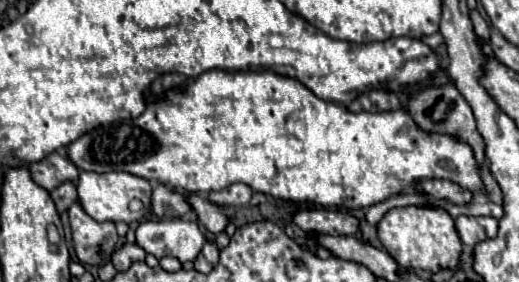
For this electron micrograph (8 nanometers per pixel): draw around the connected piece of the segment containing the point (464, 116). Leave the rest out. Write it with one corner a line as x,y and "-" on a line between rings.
445,83
445,85
425,85
421,91
409,95
407,113
413,117
413,121
417,123
419,129
423,129
423,131
427,131
427,133
451,135
451,137
455,137
457,141
471,145
473,155
475,155
475,161
477,161
477,167
479,167
481,181
483,181
485,191
487,191
487,197
489,197
493,203
497,203
497,205
503,203
503,193
501,193
501,189
499,189
497,181
493,179
493,175
491,175
491,171
489,171
489,165
487,165
485,141
483,141
481,133
479,133
477,127
475,127
473,111
471,111
469,103
465,101
465,97
457,91
457,87
455,87
453,83

